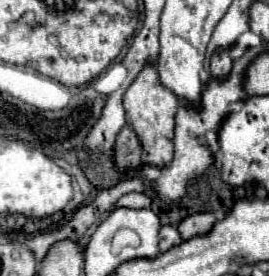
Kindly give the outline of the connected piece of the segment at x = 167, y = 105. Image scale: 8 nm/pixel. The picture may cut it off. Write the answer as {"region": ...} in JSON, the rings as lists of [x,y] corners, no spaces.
{"region":[[[145,65],[145,69],[139,71],[139,75],[129,85],[123,97],[123,105],[131,127],[137,131],[137,135],[141,135],[141,143],[145,151],[143,163],[157,165],[157,167],[169,165],[173,159],[173,127],[175,127],[175,111],[177,111],[179,99],[171,89],[161,85],[159,73],[153,65]]]}

